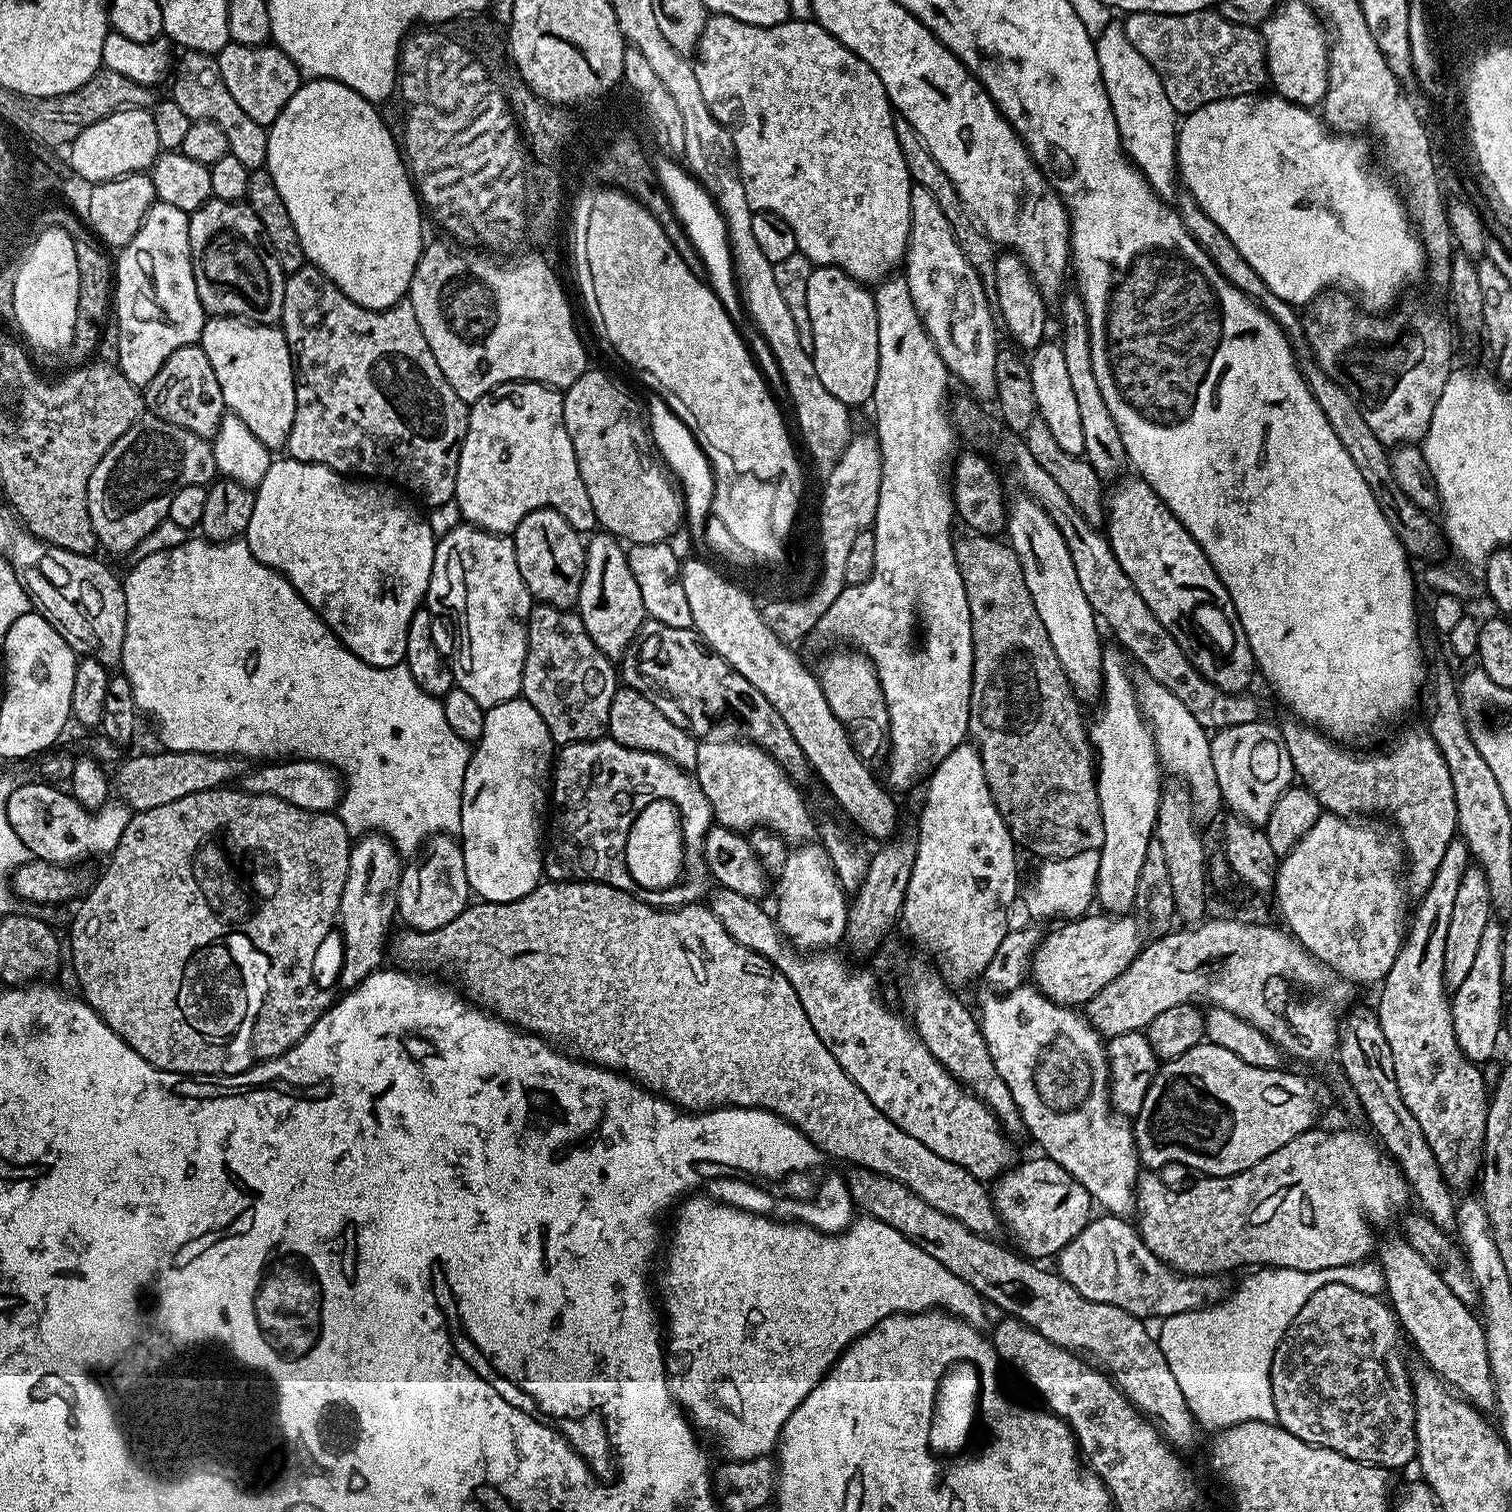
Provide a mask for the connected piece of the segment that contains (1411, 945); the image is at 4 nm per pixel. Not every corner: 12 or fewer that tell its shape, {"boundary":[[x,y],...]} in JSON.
{"boundary":[[1446,846],[1379,989],[1402,1102],[1456,1190],[1481,1175],[1490,1099],[1454,1038]]}

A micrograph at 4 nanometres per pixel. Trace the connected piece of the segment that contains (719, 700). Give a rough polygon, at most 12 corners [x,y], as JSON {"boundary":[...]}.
{"boundary":[[645,619],[618,672],[691,736],[732,712],[789,776],[802,747],[693,627]]}

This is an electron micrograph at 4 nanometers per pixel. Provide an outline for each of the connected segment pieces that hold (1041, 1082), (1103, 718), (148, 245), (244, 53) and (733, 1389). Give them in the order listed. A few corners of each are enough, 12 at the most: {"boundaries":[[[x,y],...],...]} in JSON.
{"boundaries":[[[1035,986],[978,1008],[1027,1135],[1105,1213],[1142,1165],[1105,1037]],[[1119,647],[1087,725],[1102,838],[1095,903],[1128,914],[1162,769]],[[153,204],[114,260],[120,373],[147,386],[206,313],[189,213]],[[271,43],[215,53],[222,82],[271,126],[294,98],[298,66]],[[679,1208],[670,1394],[728,1460],[866,1330],[989,1309],[894,1226]]]}

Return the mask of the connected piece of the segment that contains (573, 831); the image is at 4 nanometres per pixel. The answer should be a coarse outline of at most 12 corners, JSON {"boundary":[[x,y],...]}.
{"boundary":[[611,738],[565,744],[550,780],[549,881],[628,892],[628,832],[676,798],[692,880],[649,905],[710,892],[714,824],[695,775]]}

